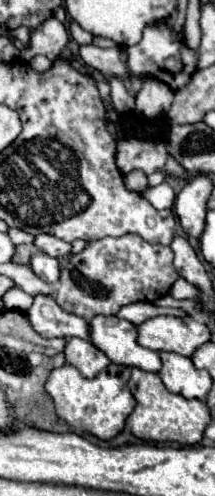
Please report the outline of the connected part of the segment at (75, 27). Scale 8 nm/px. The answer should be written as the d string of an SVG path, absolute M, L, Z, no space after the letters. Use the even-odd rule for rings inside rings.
M71 22L71 36L75 38L75 42L77 44L91 44L91 40L93 40L93 36L89 34L89 32L85 32L77 22Z

